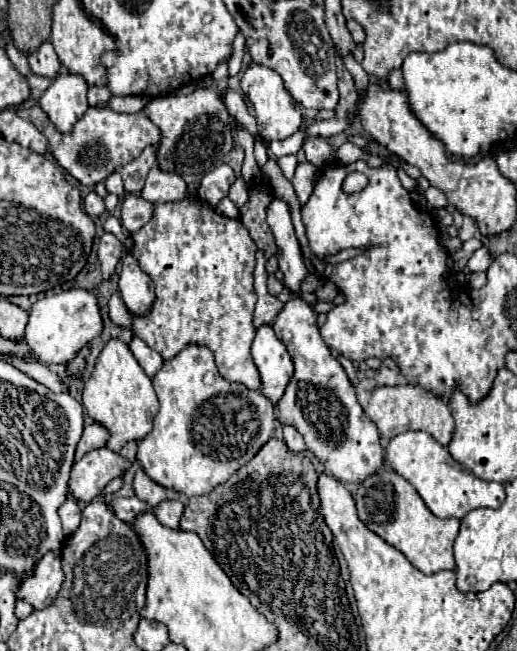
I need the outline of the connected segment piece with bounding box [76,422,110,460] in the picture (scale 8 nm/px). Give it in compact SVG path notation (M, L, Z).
M88 422L88 424L84 426L82 438L80 438L78 448L76 448L76 460L82 458L84 454L88 454L90 450L96 450L96 448L106 446L108 438L110 438L110 432L108 432L102 424L98 424L98 422Z

